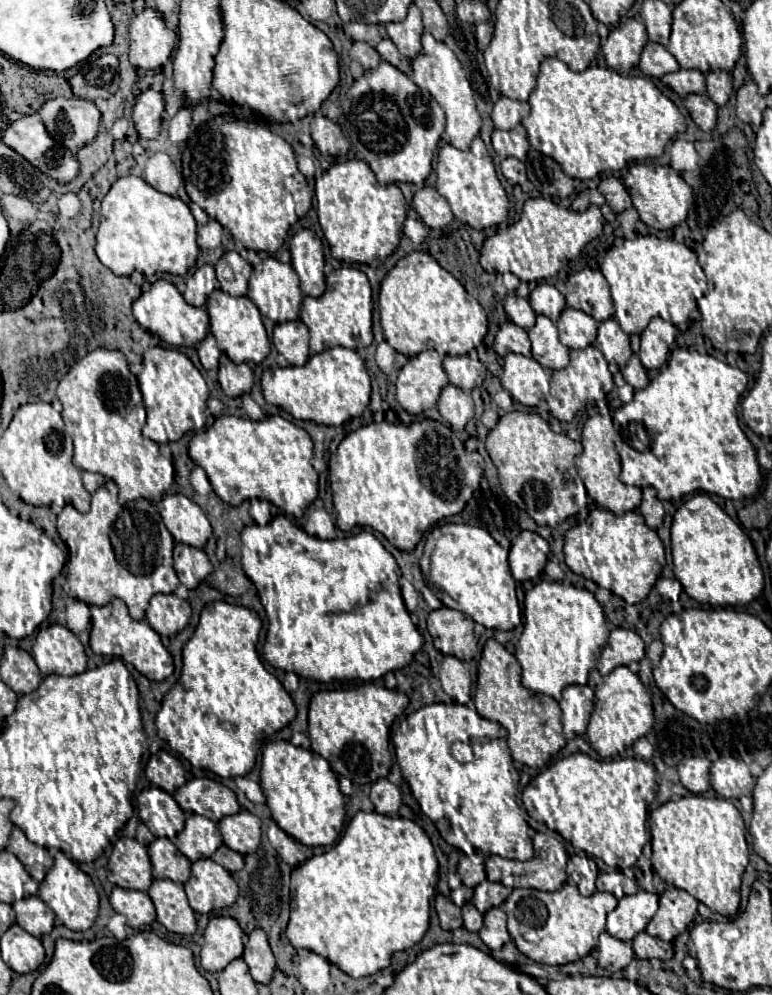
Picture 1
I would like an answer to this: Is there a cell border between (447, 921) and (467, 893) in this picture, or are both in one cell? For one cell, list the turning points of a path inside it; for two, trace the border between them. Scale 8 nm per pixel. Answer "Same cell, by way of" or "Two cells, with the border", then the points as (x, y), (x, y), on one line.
Two cells, with the border (448, 894), (451, 901), (455, 905), (457, 905), (457, 907), (461, 908)

